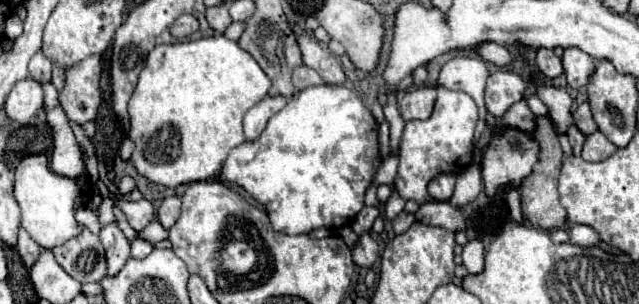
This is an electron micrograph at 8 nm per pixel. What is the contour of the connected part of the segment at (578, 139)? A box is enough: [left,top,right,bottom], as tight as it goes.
[567,125,585,155]

